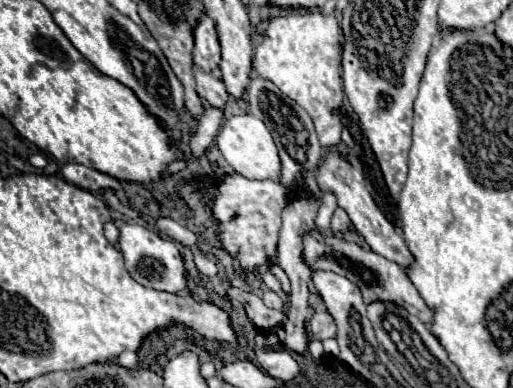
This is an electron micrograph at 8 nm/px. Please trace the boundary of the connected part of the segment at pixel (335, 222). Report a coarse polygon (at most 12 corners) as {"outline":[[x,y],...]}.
{"outline":[[335,209],[331,231],[341,233],[351,227],[351,219],[343,209]]}

